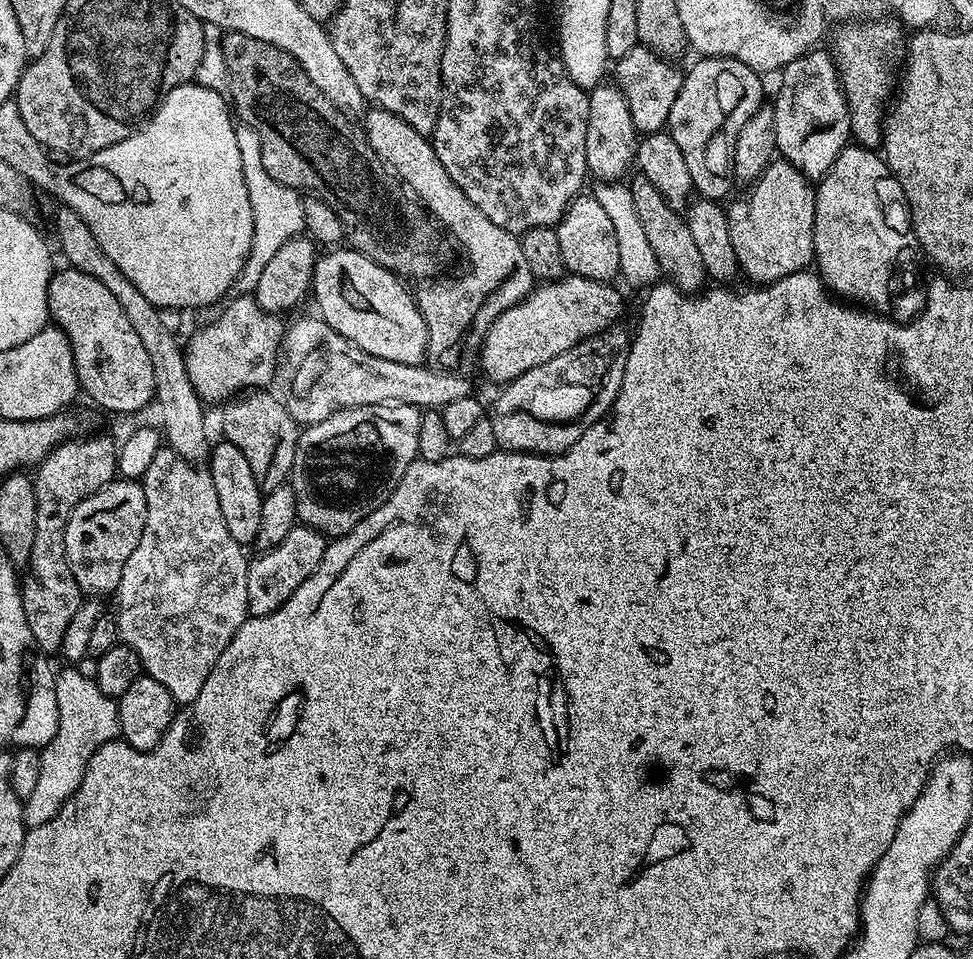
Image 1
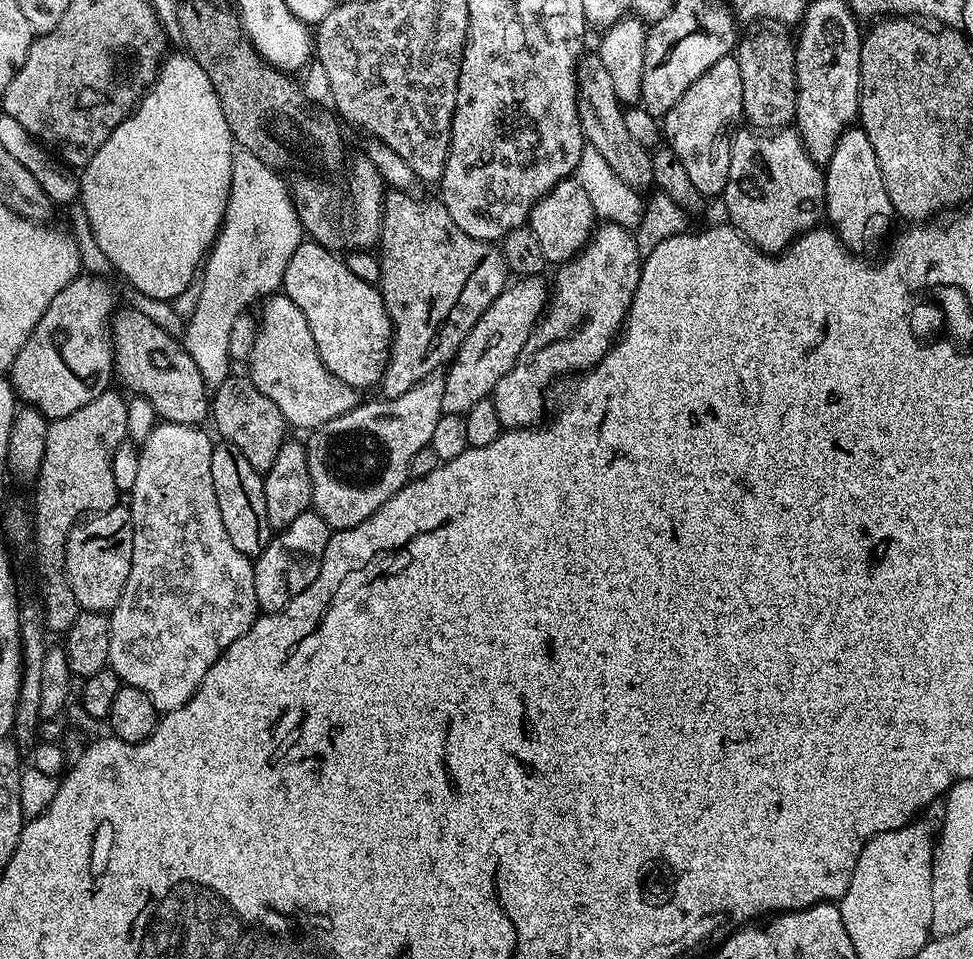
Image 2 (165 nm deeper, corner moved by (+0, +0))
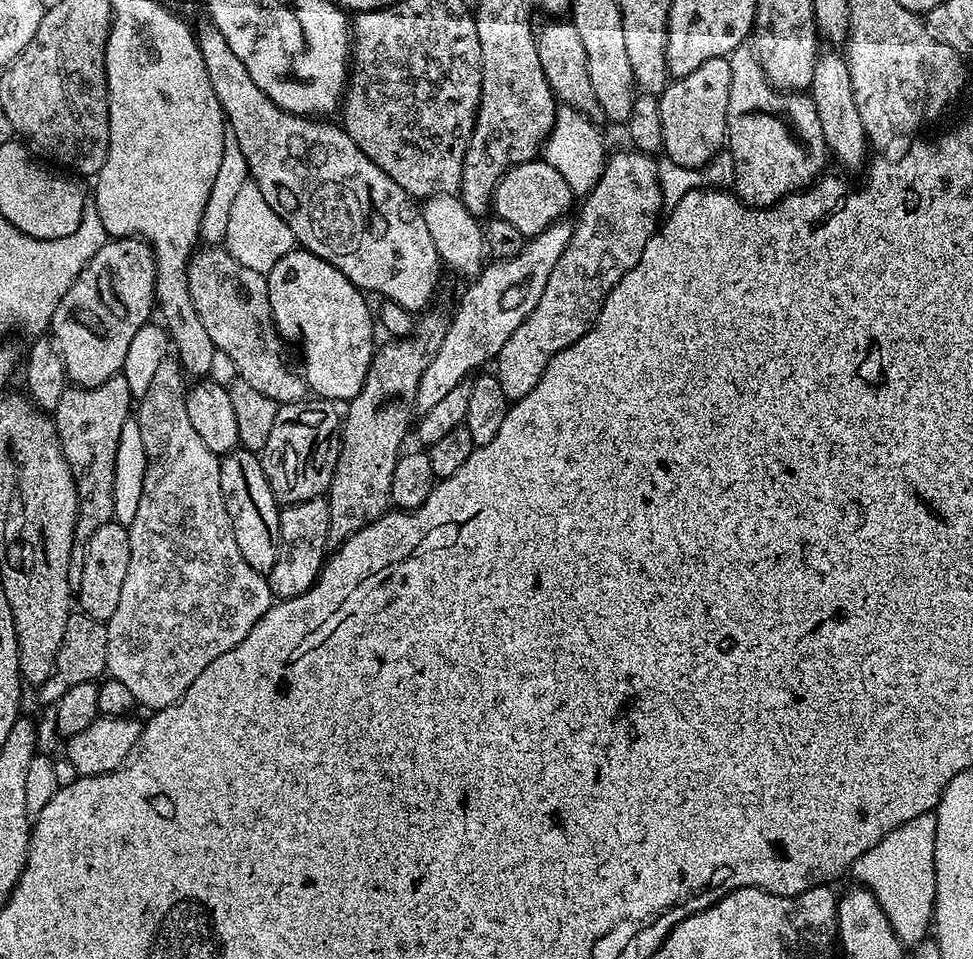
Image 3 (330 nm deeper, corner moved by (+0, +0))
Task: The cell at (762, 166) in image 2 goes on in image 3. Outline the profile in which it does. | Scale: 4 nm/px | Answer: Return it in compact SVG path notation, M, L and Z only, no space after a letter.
M741 46L735 48L727 59L730 62L730 102L726 106L726 126L728 127L726 148L733 156L734 170L736 171L734 192L735 195L740 197L741 202L747 204L750 208L770 208L773 204L777 204L780 200L784 200L792 195L792 193L807 189L825 171L824 163L830 160L830 153L828 151L828 143L825 142L822 134L820 111L814 106L811 95L799 92L782 92L780 89L775 88L766 78L762 66L756 60L755 51L751 47Z

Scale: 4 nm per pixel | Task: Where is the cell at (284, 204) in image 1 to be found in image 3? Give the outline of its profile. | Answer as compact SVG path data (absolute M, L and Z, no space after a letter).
M251 182L239 188L230 206L230 219L226 227L228 230L224 247L236 261L250 270L266 274L296 246L293 232L286 226L286 222L272 209L270 202L262 198L262 190L258 190L258 186Z

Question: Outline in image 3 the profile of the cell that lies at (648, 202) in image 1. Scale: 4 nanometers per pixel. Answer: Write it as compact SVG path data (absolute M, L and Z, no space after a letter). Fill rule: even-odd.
M552 18L535 29L538 58L546 74L546 82L552 87L552 95L561 105L581 112L589 120L596 122L604 116L604 107L594 94L594 85L590 82L590 70L586 66L586 46L582 46L582 37L570 22ZM564 23L564 24L563 24ZM599 118L599 119L598 119Z

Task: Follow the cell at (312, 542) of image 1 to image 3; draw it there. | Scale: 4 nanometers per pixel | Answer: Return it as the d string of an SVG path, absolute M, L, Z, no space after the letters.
M324 498L298 502L281 507L280 510L280 549L272 569L266 573L266 579L273 597L280 600L293 600L304 592L309 592L320 576L320 570L326 563L329 551L328 501Z

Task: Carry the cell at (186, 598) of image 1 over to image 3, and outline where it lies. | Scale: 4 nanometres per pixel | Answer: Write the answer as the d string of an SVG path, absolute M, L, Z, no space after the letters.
M169 354L162 362L158 362L158 370L150 381L150 390L146 390L144 396L139 397L138 407L134 412L134 424L140 427L140 444L144 447L144 456L148 459L148 465L144 468L144 485L140 488L140 501L136 504L136 513L132 516L132 524L127 525L128 537L130 538L130 566L126 570L126 582L122 582L122 598L118 598L118 610L106 621L108 629L108 645L106 646L106 658L108 659L107 675L113 680L122 682L122 686L130 689L134 694L136 704L147 710L159 710L177 704L190 690L190 682L214 662L222 654L226 654L250 630L266 615L274 603L274 597L268 585L265 573L254 570L246 558L242 558L242 550L238 550L238 538L234 538L234 526L230 522L230 514L226 510L226 502L222 494L222 482L220 481L221 457L202 442L198 430L190 422L190 414L186 414L186 381L185 373L180 367L179 359Z

